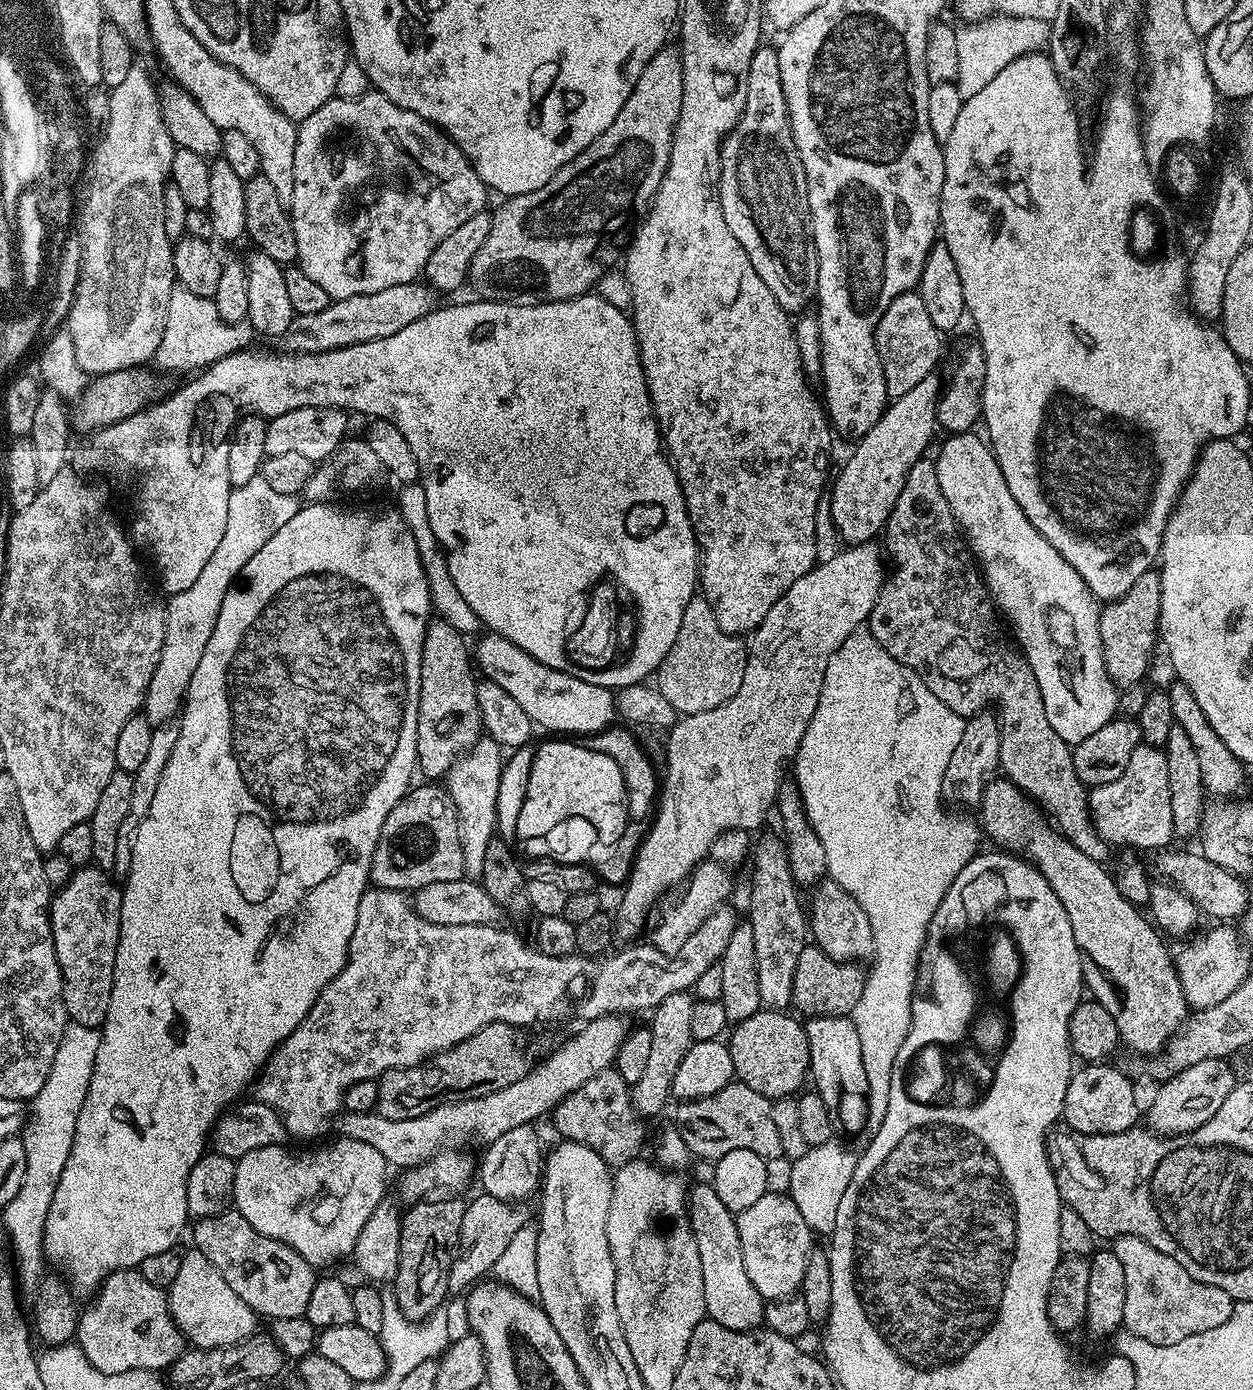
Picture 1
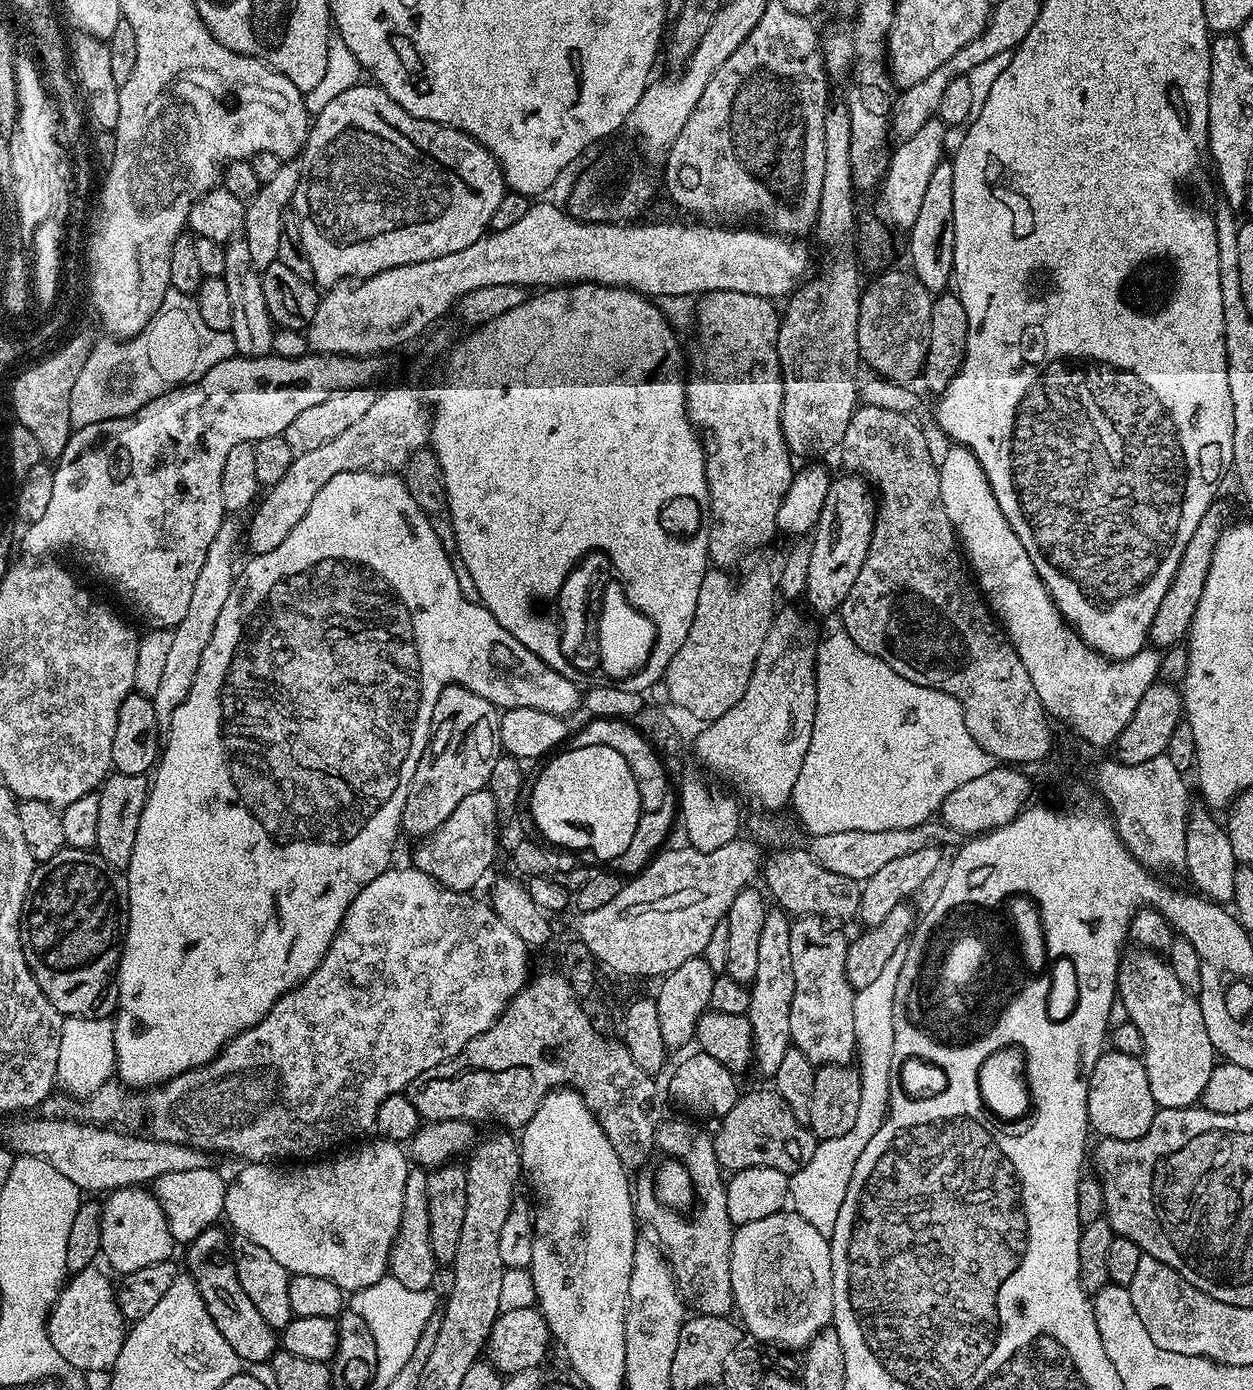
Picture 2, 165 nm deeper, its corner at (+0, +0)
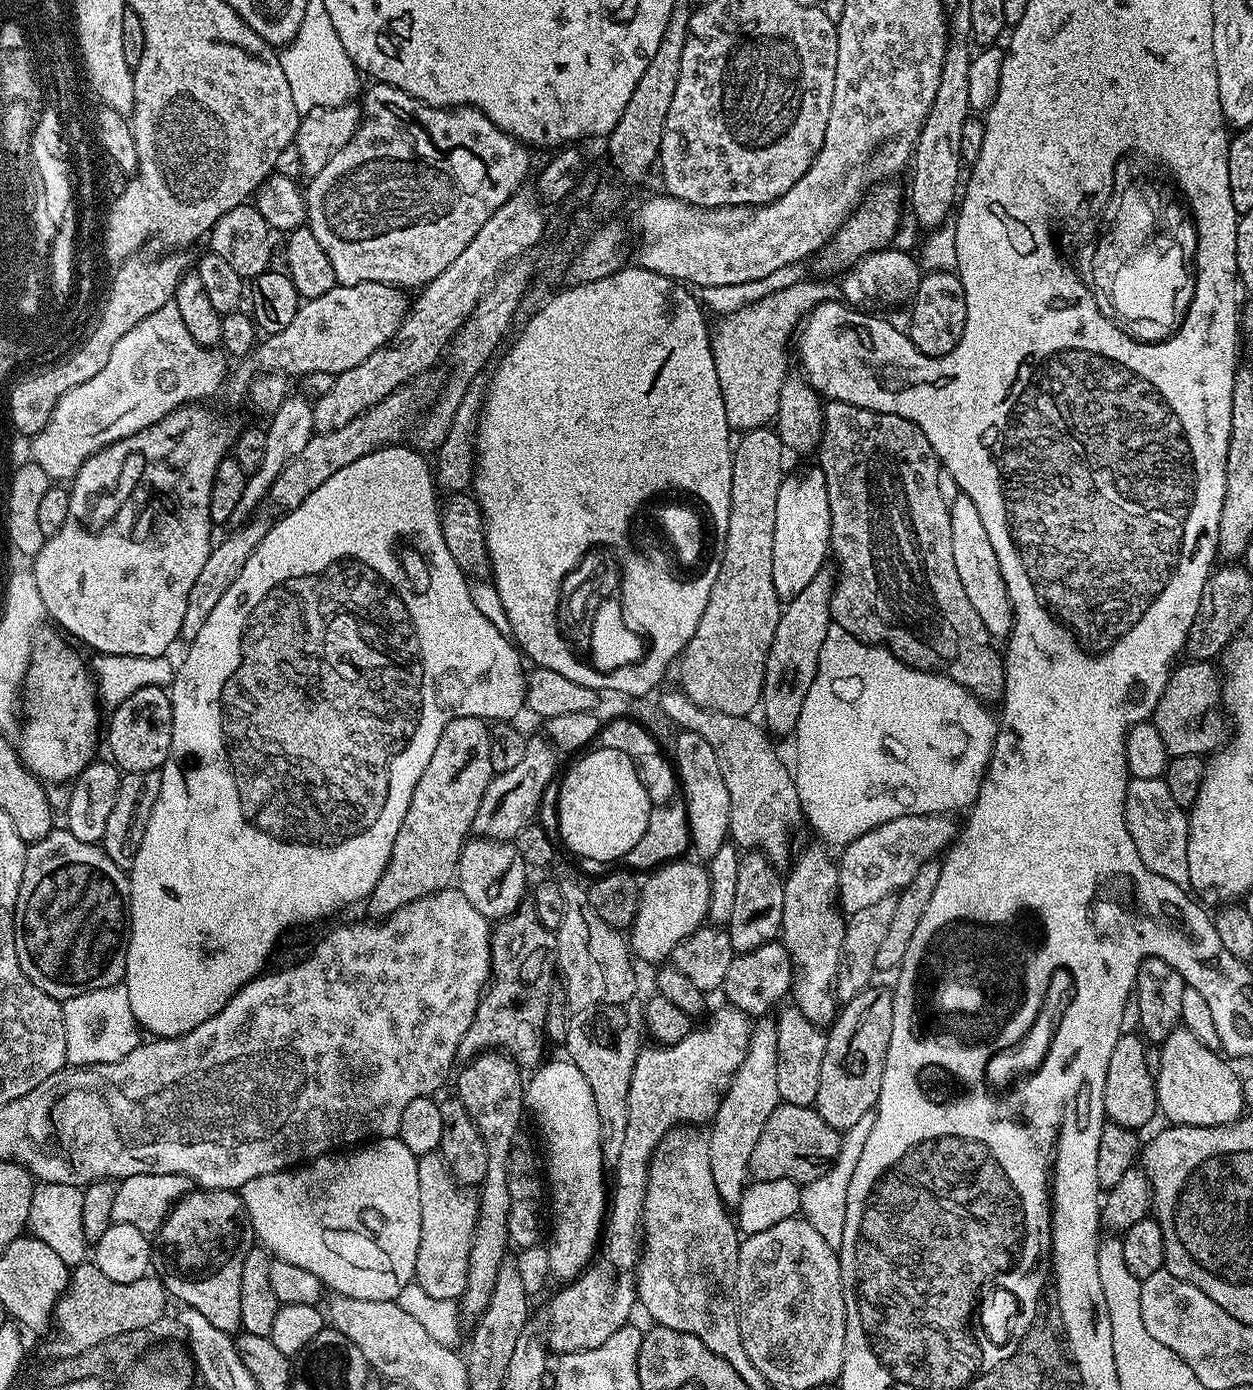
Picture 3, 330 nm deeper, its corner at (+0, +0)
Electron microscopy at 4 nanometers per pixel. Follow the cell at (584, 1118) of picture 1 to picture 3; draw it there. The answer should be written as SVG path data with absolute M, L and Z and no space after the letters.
M521 906L492 928L492 975L478 1002L474 1022L456 1051L461 1061L489 1050L503 1050L521 1069L532 1070L541 1063L546 1039L544 1019L554 987L556 933L538 922L530 906Z

